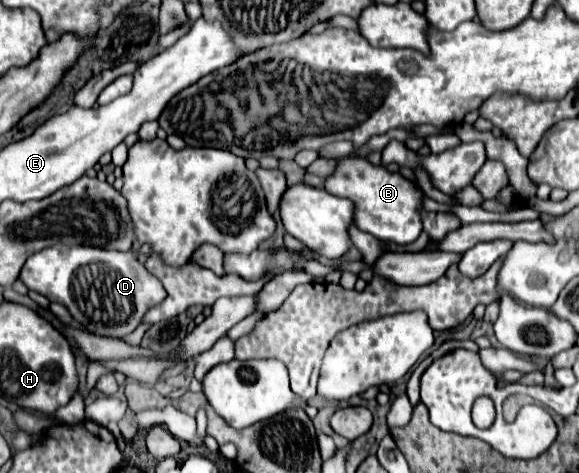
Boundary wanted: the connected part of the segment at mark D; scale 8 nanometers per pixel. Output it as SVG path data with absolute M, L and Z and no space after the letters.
M54 245L34 253L24 263L18 279L50 301L62 303L76 321L102 337L124 337L132 333L142 315L164 299L164 287L144 269L132 251L106 251L88 245Z

